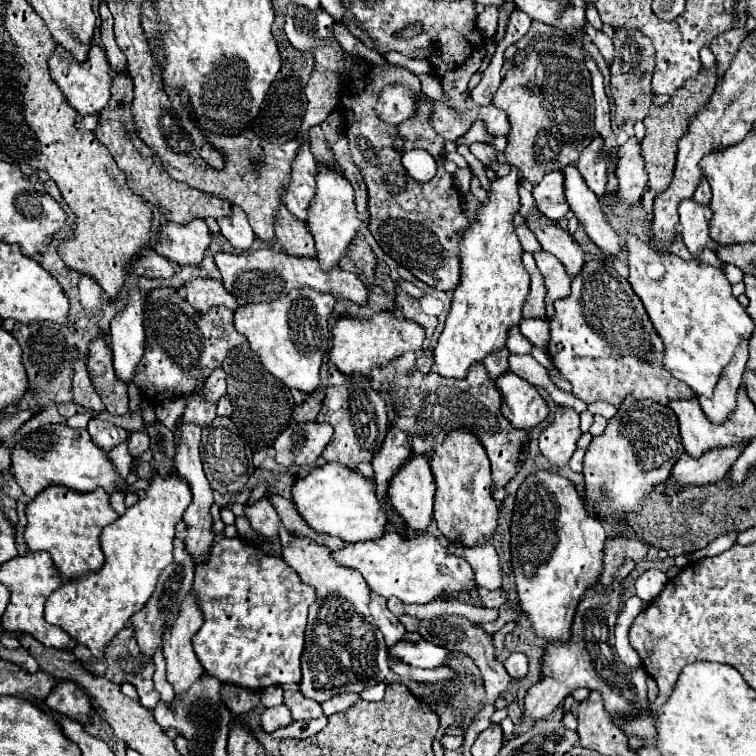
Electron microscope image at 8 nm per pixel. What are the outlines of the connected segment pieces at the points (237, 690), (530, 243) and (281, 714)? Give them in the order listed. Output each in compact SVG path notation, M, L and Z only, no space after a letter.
M229 683L221 685L221 697L235 717L245 715L259 705L259 691L245 691L243 687L233 687Z
M517 215L517 217L513 217L513 223L515 223L517 235L519 235L521 247L523 247L525 251L531 251L531 253L539 251L539 249L541 249L541 245L539 245L539 241L537 241L537 237L535 237L535 235L529 231L529 227L525 225L525 219L523 219L521 215Z
M279 705L279 707L273 707L273 709L265 709L265 713L261 715L261 725L267 733L273 733L275 729L279 727L287 727L291 723L291 715L289 715L289 709L285 705Z

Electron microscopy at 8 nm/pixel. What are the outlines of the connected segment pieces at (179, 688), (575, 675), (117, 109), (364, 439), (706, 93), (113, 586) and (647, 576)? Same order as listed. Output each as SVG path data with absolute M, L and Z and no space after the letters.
M193 591L183 599L173 627L165 629L163 655L167 659L167 679L175 687L175 695L185 693L205 671L193 653L191 639L203 623L203 613L199 609Z
M625 559L617 569L613 583L609 587L605 587L601 581L597 583L597 587L591 587L577 605L577 615L571 627L571 639L565 643L547 643L543 647L545 653L541 659L541 679L527 691L523 699L525 709L521 713L519 723L515 723L511 737L527 733L537 721L547 717L569 693L573 693L579 687L589 687L599 691L603 695L605 709L611 717L615 717L615 713L621 715L621 711L623 715L635 715L647 707L649 675L641 667L637 671L629 671L629 667L625 667L621 659L617 659L617 653L613 651L615 619L621 605L621 595L625 591L625 581L633 569L635 561Z
M115 73L113 85L111 85L111 99L109 99L107 107L99 113L97 129L95 129L95 137L111 151L117 167L127 175L129 189L133 189L137 195L141 195L147 203L163 209L163 215L173 223L183 225L195 217L199 217L199 219L205 219L205 217L221 219L221 217L231 215L231 203L229 201L219 199L215 195L209 195L205 191L199 191L195 187L189 187L185 183L179 183L165 173L159 157L153 151L149 151L149 147L145 143L141 143L137 133L135 133L133 117L131 117L131 101L133 101L131 77L125 73Z
M333 365L329 367L329 385L317 421L329 421L335 429L333 439L323 451L323 459L337 461L349 469L357 469L361 461L371 461L383 445L385 427L389 429L385 401L371 387L371 381L365 375L341 375Z
M701 69L697 79L689 79L689 83L685 83L685 87L681 87L681 91L677 91L677 95L671 95L671 99L665 105L653 105L649 109L649 115L643 119L645 123L645 137L641 141L641 149L643 149L643 157L645 157L645 167L649 173L649 189L653 189L655 193L663 193L671 179L673 179L673 169L675 169L675 155L677 155L677 141L683 135L683 131L687 131L691 117L705 107L705 103L709 101L713 87L717 83L717 73L715 69Z
M175 471L171 475L161 477L159 473L155 473L151 477L151 483L145 491L145 497L141 497L133 507L129 507L117 521L113 521L111 525L107 525L101 531L101 549L105 555L105 563L99 571L95 573L87 573L83 577L75 577L65 581L53 595L49 595L47 603L45 603L45 619L51 625L61 627L63 631L67 631L77 643L83 643L89 647L89 651L95 657L101 657L105 653L105 645L123 629L129 625L129 619L135 611L139 611L149 595L155 591L155 583L157 577L161 575L161 571L173 561L173 537L175 537L175 525L181 521L185 509L191 503L191 489L189 483L179 477Z
M651 567L635 581L635 595L643 601L653 601L663 591L665 583L667 583L667 575Z

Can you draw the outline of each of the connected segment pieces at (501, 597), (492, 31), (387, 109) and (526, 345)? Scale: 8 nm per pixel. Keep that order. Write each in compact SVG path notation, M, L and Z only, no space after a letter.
M501 587L501 591L489 591L489 589L479 589L479 597L483 601L483 607L495 607L499 609L507 601L507 591Z
M495 6L485 7L485 11L477 19L477 27L485 39L491 39L496 34L498 27L499 11Z
M387 85L381 89L375 103L377 117L389 125L399 125L417 113L419 97L401 85Z
M511 327L511 329L509 329L509 339L507 339L505 345L507 345L507 349L509 349L511 353L517 353L517 355L531 353L531 349L533 349L533 345L521 335L519 327Z

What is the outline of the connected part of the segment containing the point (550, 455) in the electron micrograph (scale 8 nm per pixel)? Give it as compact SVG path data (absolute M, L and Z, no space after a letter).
M557 407L553 423L549 423L539 435L539 449L553 465L567 465L573 451L577 449L579 415L569 407Z

